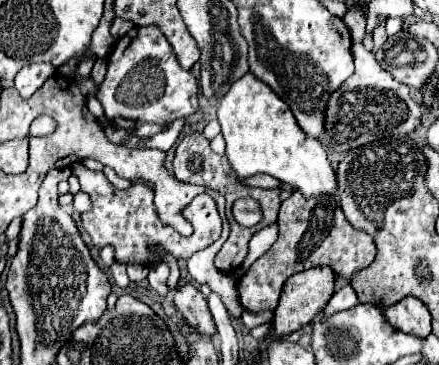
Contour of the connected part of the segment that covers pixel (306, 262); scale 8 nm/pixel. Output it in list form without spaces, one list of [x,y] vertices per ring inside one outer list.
[[[293,192],[281,204],[277,224],[281,230],[277,242],[251,264],[251,268],[245,272],[245,276],[241,276],[237,284],[239,302],[249,312],[275,310],[281,294],[281,286],[293,272],[297,274],[307,268],[329,266],[333,268],[337,278],[343,278],[347,282],[353,280],[355,274],[365,270],[375,258],[373,238],[365,232],[351,228],[335,196],[333,198],[319,196],[313,200],[305,200],[301,192]]]

